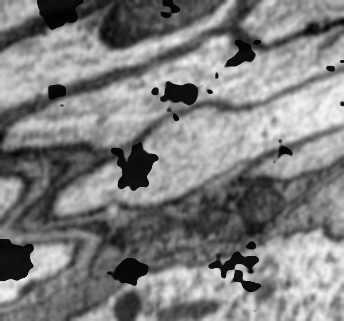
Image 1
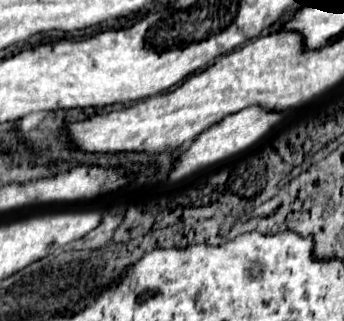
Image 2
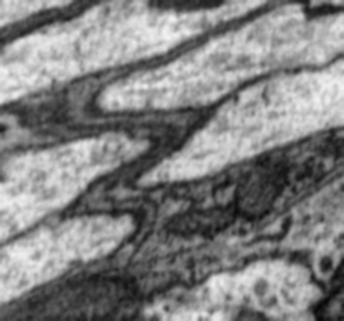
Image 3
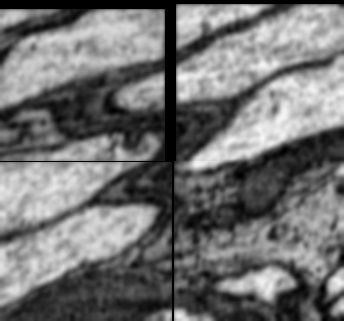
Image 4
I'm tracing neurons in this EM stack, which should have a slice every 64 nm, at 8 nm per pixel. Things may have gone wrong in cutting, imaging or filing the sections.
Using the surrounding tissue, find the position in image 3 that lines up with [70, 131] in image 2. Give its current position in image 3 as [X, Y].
[63, 110]

